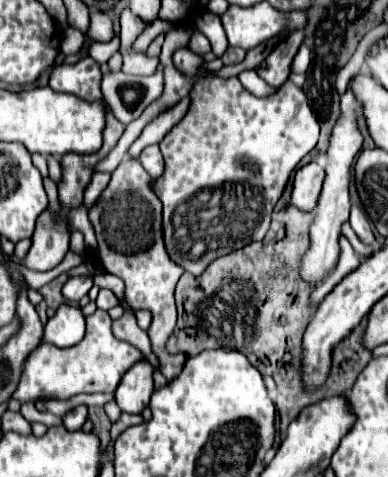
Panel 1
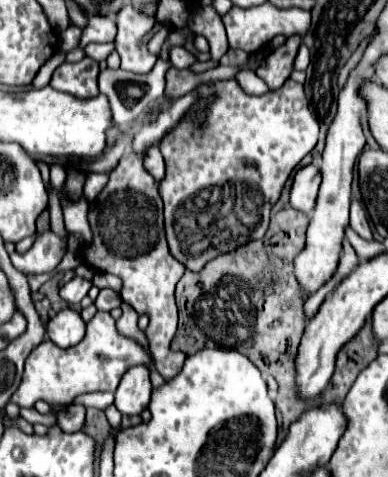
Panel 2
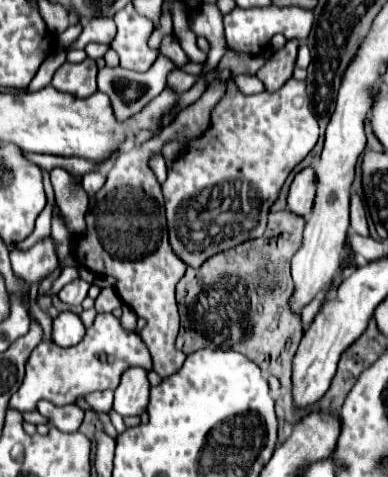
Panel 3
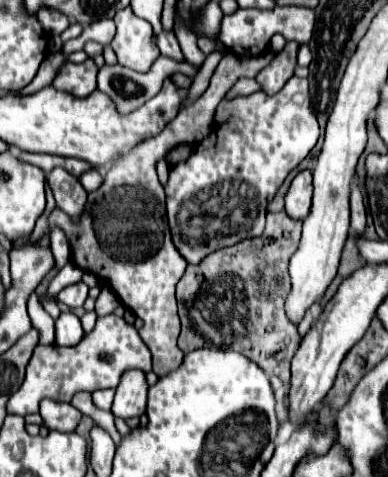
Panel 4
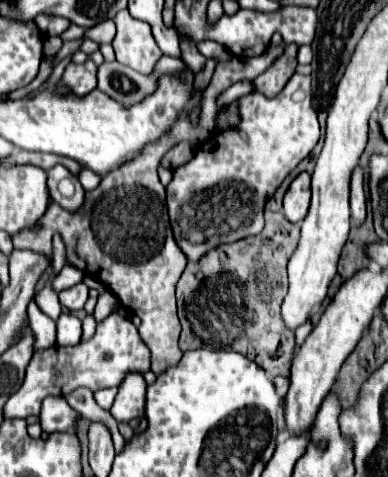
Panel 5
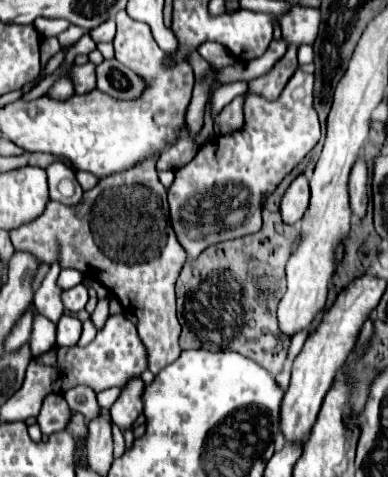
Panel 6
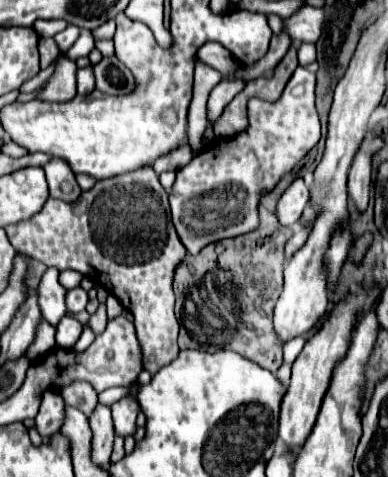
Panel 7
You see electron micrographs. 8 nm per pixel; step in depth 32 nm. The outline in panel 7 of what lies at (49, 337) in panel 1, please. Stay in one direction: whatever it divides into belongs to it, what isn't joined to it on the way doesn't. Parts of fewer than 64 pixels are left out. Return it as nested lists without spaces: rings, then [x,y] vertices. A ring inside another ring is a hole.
[[[70,314],[64,316],[56,326],[56,348],[64,348],[64,350],[74,348],[80,334],[82,334],[82,324]]]

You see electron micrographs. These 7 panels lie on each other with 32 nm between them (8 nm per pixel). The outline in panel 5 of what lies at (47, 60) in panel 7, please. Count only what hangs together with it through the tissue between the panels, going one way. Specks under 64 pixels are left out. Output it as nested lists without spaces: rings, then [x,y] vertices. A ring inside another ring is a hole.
[[[54,36],[54,38],[48,38],[46,42],[44,42],[44,58],[50,58],[50,56],[54,56],[62,47],[63,42],[59,36]]]

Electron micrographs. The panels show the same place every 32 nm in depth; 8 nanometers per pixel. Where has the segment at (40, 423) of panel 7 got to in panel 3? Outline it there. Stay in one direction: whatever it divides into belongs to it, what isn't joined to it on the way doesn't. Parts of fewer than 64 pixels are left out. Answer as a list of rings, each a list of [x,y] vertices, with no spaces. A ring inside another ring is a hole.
[[[40,400],[38,412],[44,418],[48,418],[48,422],[54,428],[58,428],[60,432],[76,432],[78,426],[82,424],[82,418],[84,418],[84,412],[80,412],[80,408],[76,408],[76,404],[56,406],[48,400]]]

